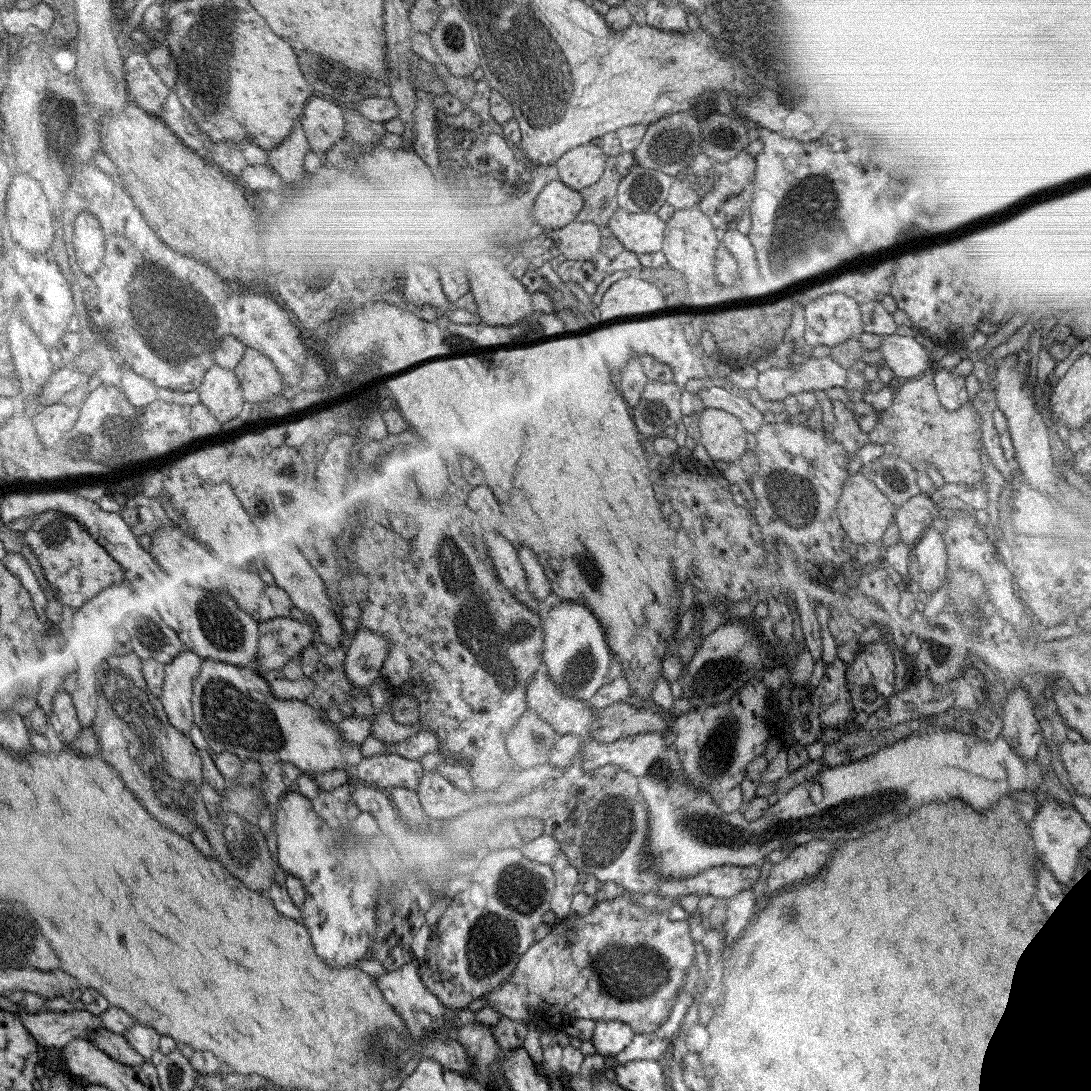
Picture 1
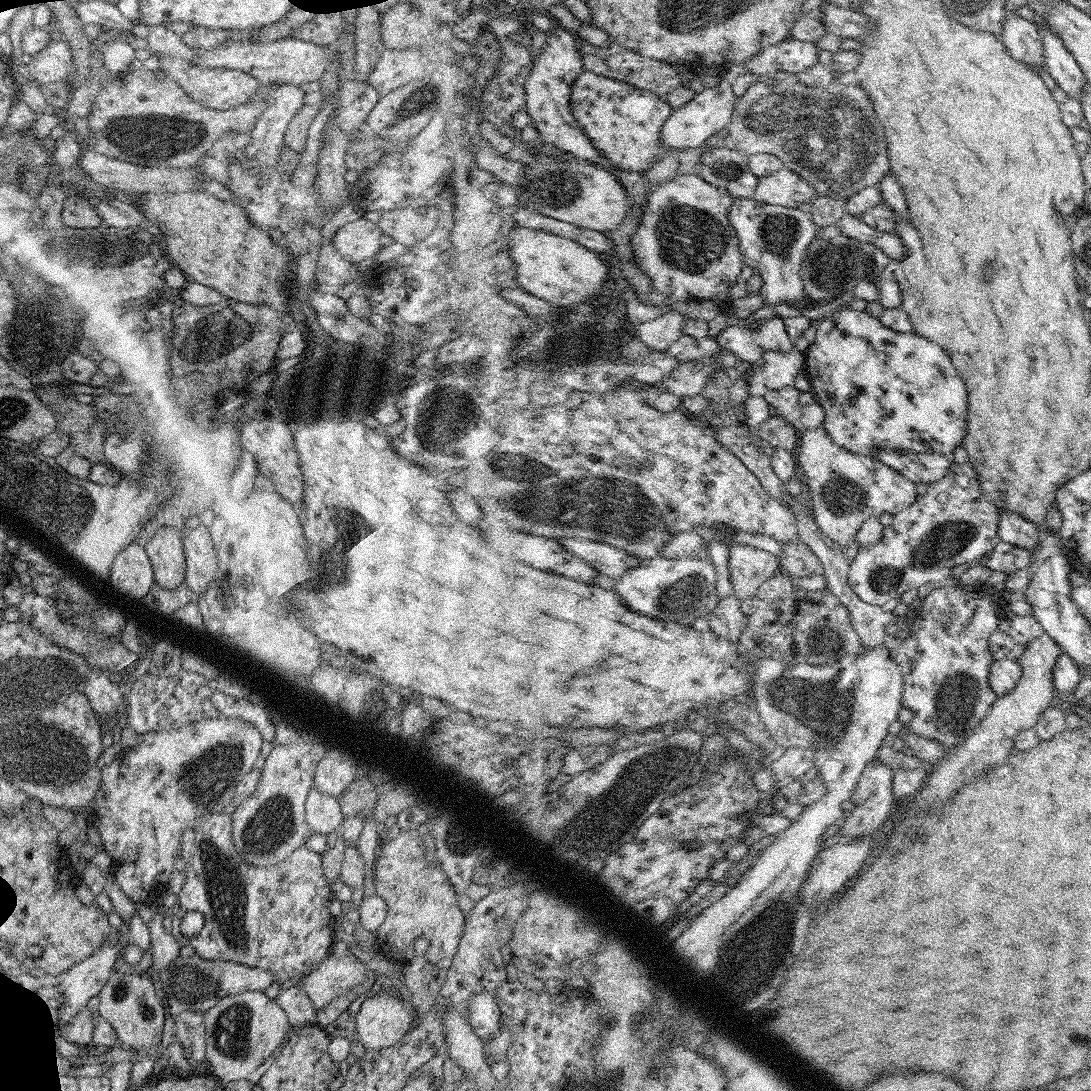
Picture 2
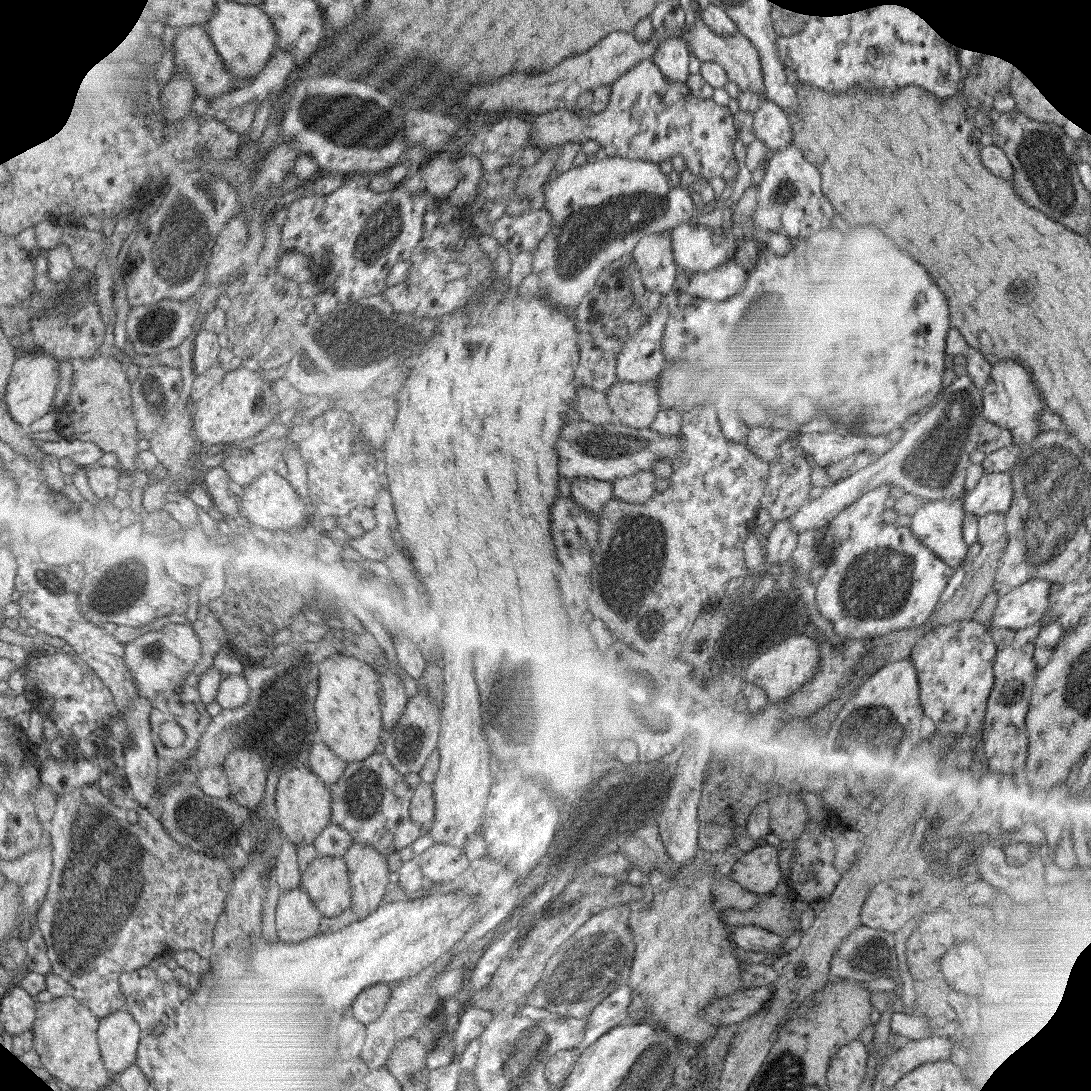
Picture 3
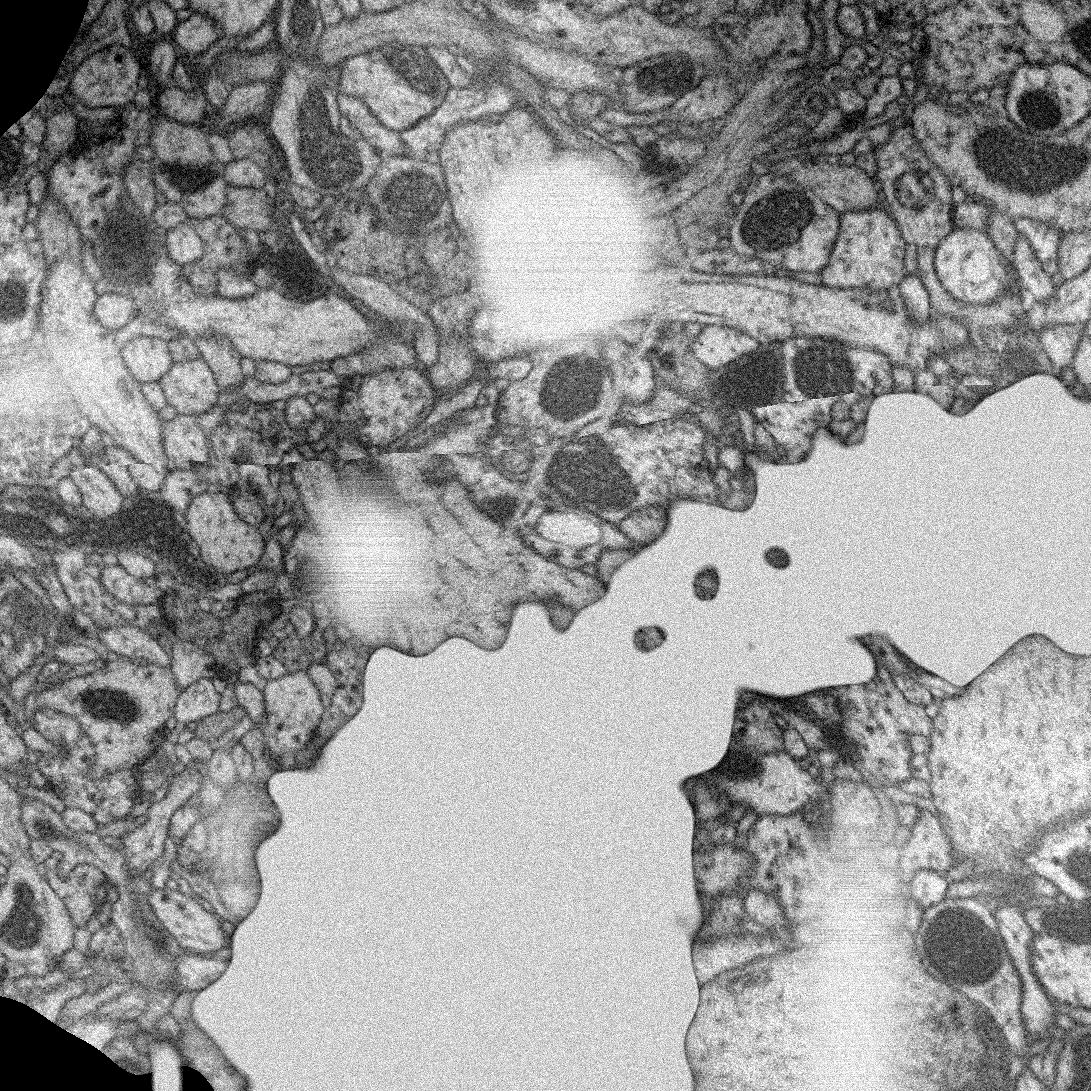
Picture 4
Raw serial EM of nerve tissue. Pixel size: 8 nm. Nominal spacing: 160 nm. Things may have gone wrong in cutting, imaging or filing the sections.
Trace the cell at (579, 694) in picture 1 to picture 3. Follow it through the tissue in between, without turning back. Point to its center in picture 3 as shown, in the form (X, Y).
(598, 452)

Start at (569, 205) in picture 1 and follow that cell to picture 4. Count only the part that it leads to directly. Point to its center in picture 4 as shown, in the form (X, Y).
(187, 387)

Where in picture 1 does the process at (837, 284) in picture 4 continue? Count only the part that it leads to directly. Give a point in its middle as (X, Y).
(79, 567)

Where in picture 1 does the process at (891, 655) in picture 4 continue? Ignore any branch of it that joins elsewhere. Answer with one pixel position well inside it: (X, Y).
(341, 893)

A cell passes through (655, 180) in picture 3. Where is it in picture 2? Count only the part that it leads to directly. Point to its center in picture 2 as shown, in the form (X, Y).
(849, 707)

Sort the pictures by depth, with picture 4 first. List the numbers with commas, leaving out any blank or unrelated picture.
4, 3, 2, 1

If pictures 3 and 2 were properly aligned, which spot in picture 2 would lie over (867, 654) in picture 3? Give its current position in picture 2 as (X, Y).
(612, 224)

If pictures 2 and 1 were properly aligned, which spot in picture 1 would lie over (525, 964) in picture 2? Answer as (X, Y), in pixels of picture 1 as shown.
(1003, 565)

